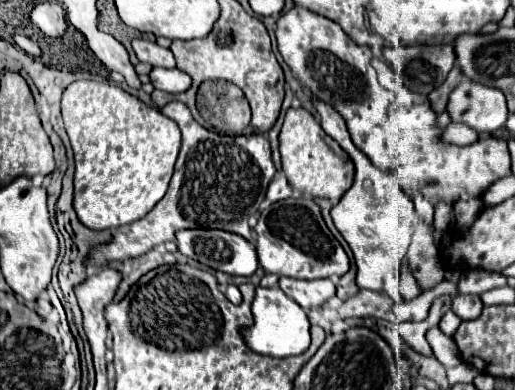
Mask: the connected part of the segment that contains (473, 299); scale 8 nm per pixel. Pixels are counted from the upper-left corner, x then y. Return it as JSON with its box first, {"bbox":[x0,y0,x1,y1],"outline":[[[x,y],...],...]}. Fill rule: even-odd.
{"bbox":[452,295,482,319],"outline":[[[456,295],[452,299],[452,311],[460,317],[460,319],[478,319],[478,315],[482,313],[482,299],[478,295]]]}

